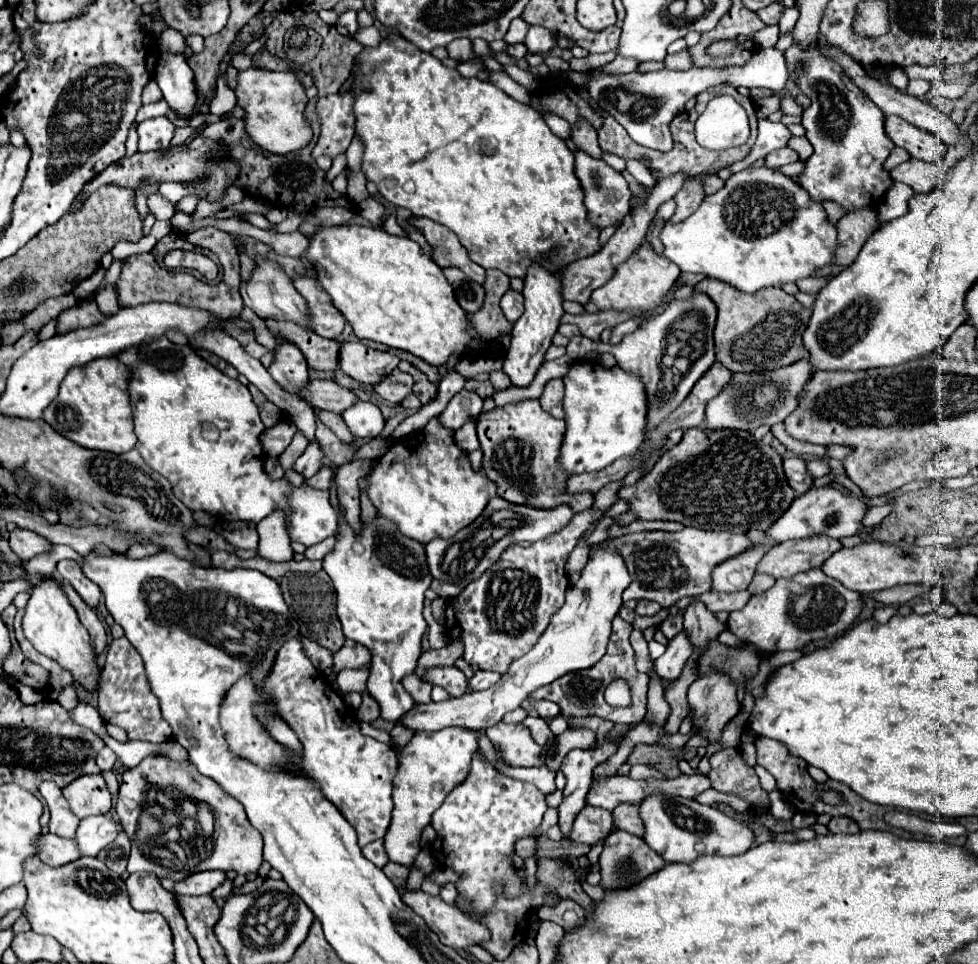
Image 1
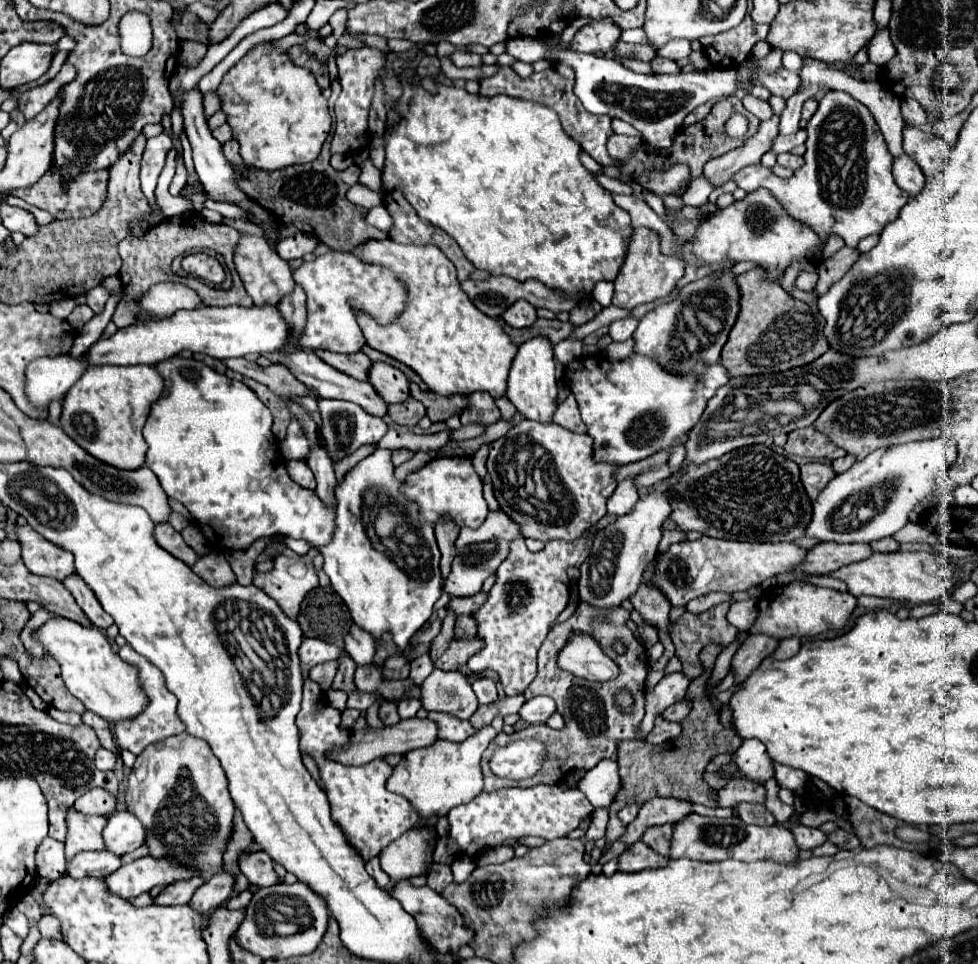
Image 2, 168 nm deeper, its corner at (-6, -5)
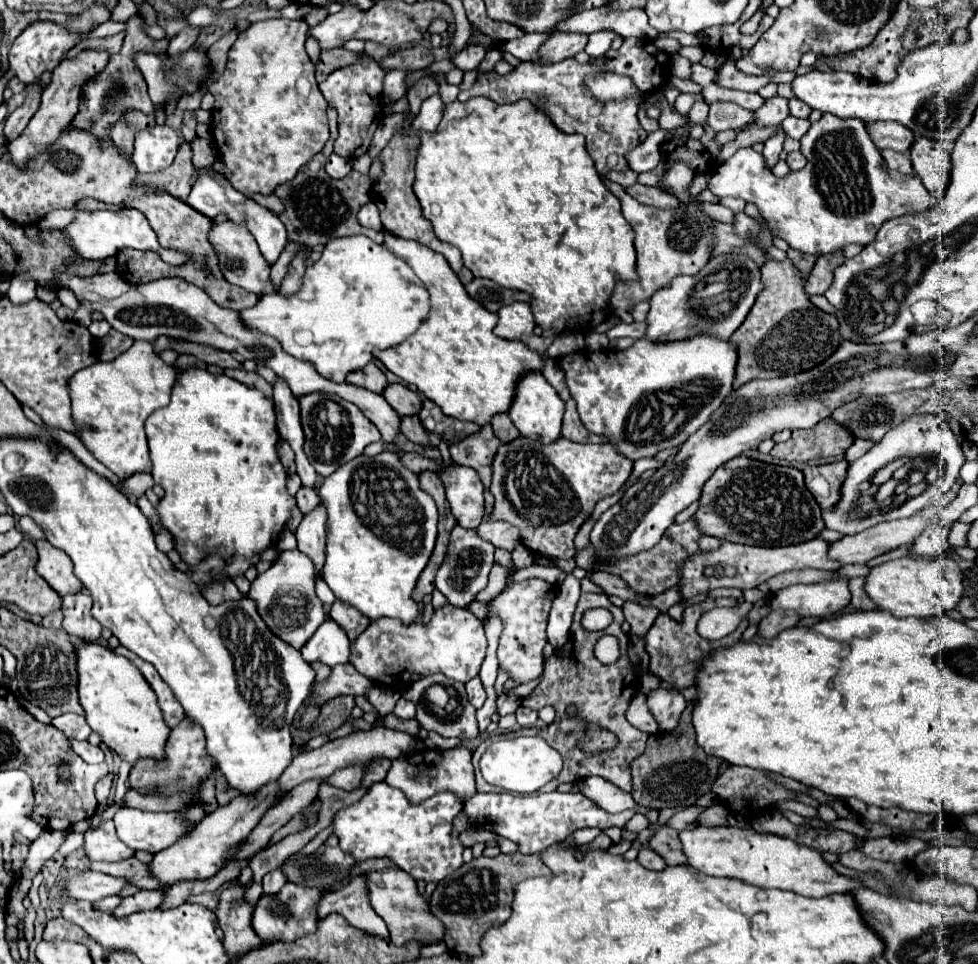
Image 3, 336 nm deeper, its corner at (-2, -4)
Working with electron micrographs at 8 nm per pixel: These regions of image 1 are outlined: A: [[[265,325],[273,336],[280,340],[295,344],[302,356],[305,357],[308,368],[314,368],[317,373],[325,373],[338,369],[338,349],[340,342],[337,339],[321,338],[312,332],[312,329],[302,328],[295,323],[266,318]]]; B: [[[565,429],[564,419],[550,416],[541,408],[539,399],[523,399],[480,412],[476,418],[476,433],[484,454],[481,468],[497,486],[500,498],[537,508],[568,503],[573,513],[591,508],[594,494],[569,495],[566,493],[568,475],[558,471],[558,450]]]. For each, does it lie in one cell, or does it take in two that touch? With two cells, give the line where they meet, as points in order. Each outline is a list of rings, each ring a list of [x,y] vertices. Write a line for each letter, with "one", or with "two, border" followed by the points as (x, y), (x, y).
A: one
B: one

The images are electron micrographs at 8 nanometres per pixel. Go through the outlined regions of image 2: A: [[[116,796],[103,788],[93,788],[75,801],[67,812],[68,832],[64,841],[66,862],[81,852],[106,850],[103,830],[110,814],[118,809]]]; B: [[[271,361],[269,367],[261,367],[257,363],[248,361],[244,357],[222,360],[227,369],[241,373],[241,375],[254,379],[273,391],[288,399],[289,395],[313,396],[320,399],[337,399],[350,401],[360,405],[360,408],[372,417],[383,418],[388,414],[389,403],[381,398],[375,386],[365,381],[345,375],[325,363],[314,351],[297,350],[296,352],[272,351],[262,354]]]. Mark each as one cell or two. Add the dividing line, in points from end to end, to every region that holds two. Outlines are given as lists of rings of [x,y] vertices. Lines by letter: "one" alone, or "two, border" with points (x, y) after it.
A: two, border (74, 806), (77, 811), (87, 815), (106, 814), (108, 816)
B: two, border (272, 364), (282, 364), (296, 380), (316, 396)

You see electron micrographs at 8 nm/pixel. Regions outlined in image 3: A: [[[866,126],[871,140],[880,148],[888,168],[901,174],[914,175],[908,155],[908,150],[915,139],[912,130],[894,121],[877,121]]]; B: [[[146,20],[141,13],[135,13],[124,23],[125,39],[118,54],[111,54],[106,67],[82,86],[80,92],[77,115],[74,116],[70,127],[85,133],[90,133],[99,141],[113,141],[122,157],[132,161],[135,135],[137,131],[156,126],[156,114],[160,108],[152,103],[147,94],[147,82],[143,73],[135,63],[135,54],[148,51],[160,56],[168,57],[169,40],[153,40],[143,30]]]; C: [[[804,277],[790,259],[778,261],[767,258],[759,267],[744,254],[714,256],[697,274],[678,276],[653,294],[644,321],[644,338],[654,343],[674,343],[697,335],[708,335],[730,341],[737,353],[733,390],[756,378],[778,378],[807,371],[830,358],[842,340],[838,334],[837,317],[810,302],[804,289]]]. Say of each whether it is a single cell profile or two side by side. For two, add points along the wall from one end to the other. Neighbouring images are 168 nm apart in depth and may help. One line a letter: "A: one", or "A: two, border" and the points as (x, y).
A: two, border (880, 150), (890, 148), (907, 153)
B: two, border (155, 117), (132, 109), (110, 129), (110, 138)
C: two, border (760, 267), (759, 275), (763, 288), (756, 296), (745, 318), (729, 336), (728, 340)

